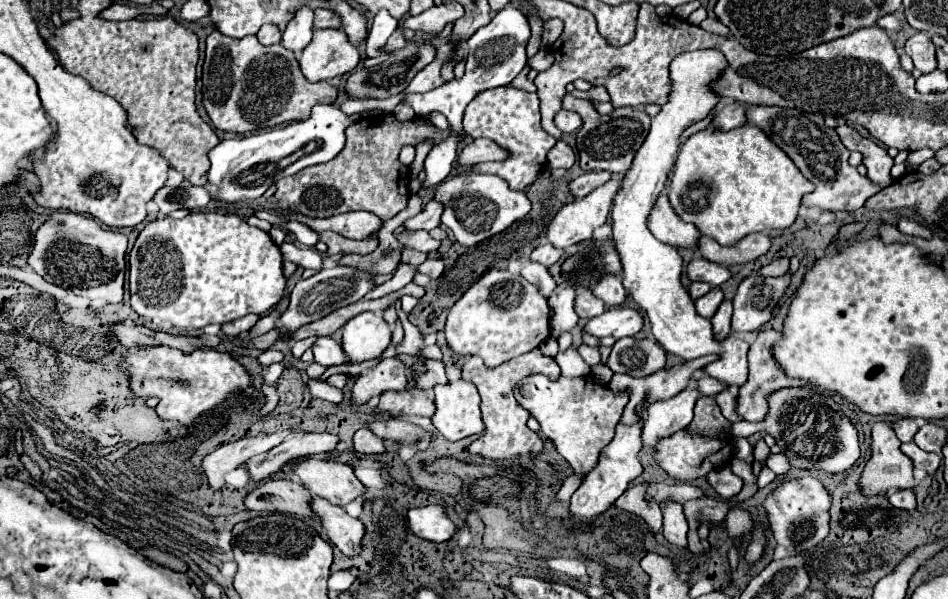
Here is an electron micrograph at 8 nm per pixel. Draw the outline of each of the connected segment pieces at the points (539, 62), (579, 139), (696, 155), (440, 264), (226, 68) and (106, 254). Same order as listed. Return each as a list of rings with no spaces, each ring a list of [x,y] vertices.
[[[540,49],[532,59],[528,59],[528,63],[530,63],[532,69],[536,69],[536,71],[544,71],[544,69],[548,69],[548,67],[554,63],[554,57],[552,57],[552,53]]]
[[[570,93],[562,97],[562,109],[576,111],[582,117],[582,129],[576,135],[576,147],[580,153],[580,167],[584,171],[612,171],[612,173],[626,173],[632,165],[632,159],[640,145],[644,143],[644,137],[648,135],[650,129],[650,117],[646,115],[644,107],[632,109],[632,107],[622,107],[616,109],[612,115],[600,115],[594,111],[594,107],[586,99],[576,99]]]
[[[746,123],[744,127],[732,131],[720,131],[712,127],[690,135],[680,147],[676,167],[668,183],[668,197],[666,193],[660,193],[660,197],[656,199],[656,207],[652,207],[652,213],[648,217],[648,229],[656,239],[674,247],[694,249],[700,233],[716,239],[720,245],[734,245],[748,233],[790,227],[798,217],[802,197],[812,189],[814,185],[800,173],[794,161],[776,143],[772,143],[760,127],[752,123]]]
[[[428,257],[428,259],[418,267],[418,271],[430,275],[430,279],[438,279],[438,277],[442,275],[442,271],[444,271],[444,261],[442,261],[442,259],[430,259],[430,257]]]
[[[214,31],[206,39],[206,59],[204,59],[204,73],[202,73],[202,95],[204,95],[204,107],[220,131],[232,131],[232,133],[250,133],[258,129],[276,127],[290,121],[300,121],[310,117],[310,109],[316,103],[334,103],[338,97],[338,89],[330,85],[328,81],[310,83],[302,73],[298,59],[294,59],[294,53],[278,45],[262,45],[256,35],[248,35],[242,39],[232,39],[222,35],[220,31]]]
[[[54,211],[36,231],[34,235],[34,249],[28,257],[28,263],[34,267],[38,275],[42,275],[48,283],[60,285],[64,289],[74,287],[96,287],[98,299],[104,303],[120,303],[124,295],[124,273],[126,273],[126,243],[128,237],[122,233],[114,233],[110,229],[104,229],[102,223],[94,221],[94,217],[72,213],[72,211]]]

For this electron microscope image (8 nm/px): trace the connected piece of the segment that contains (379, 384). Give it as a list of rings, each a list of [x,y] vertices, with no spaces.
[[[398,357],[380,361],[374,369],[360,375],[352,389],[352,405],[364,405],[384,391],[404,391],[408,385],[408,367]]]

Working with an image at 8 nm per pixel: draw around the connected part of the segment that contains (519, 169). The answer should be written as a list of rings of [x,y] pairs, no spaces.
[[[496,87],[482,91],[474,97],[472,103],[468,103],[464,111],[464,131],[470,137],[488,137],[494,139],[500,147],[510,151],[510,157],[506,161],[498,163],[478,163],[470,167],[470,171],[476,173],[494,173],[512,185],[512,189],[526,189],[538,179],[538,173],[544,169],[544,161],[548,151],[556,145],[556,139],[548,135],[540,125],[540,101],[536,93],[528,93],[516,87]]]

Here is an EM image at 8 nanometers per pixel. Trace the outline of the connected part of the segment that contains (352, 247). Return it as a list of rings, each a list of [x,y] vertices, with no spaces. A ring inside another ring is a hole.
[[[322,233],[320,237],[328,245],[328,255],[338,255],[338,253],[362,253],[364,255],[364,253],[374,251],[378,245],[378,241],[352,241],[336,233]]]

